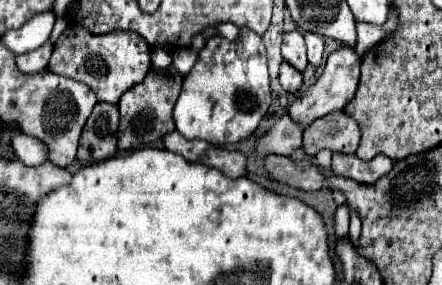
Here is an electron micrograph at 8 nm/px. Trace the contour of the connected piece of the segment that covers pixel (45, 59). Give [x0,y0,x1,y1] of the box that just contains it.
[17,41,53,73]

